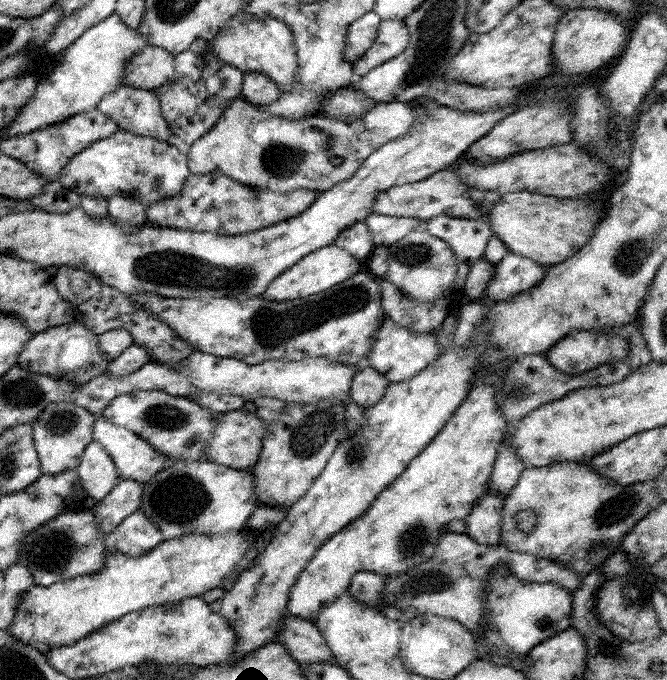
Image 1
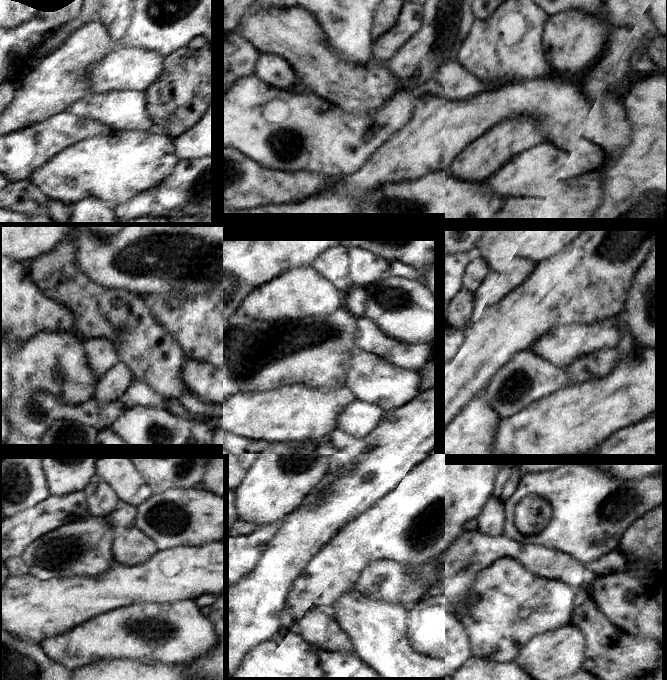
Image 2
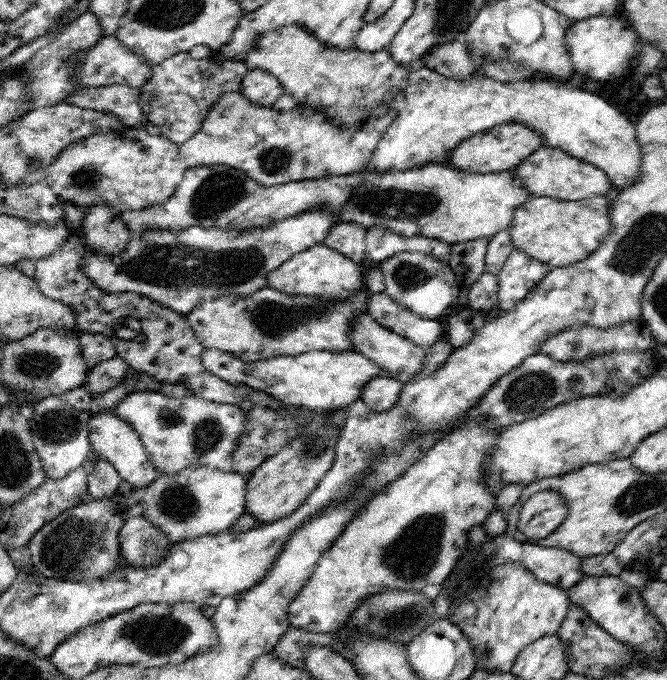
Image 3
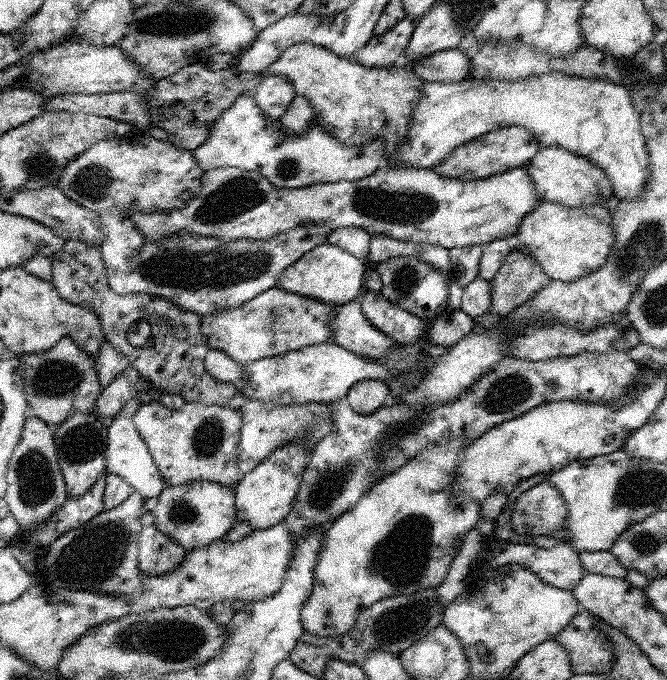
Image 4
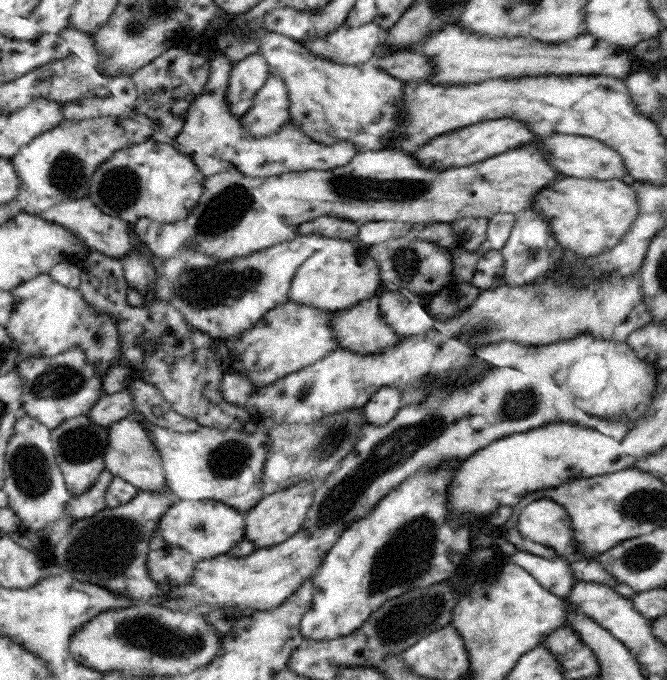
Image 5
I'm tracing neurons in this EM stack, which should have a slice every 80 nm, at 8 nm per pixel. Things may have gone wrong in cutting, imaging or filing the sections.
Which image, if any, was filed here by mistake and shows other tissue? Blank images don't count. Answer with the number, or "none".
none

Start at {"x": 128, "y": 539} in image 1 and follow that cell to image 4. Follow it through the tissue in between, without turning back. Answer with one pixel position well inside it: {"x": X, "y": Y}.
{"x": 156, "y": 555}

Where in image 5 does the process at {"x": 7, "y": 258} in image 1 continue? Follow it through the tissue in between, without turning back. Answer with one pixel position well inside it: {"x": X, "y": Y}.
{"x": 48, "y": 321}

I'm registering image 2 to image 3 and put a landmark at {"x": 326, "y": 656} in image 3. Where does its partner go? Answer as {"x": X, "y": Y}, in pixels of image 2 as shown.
{"x": 330, "y": 627}

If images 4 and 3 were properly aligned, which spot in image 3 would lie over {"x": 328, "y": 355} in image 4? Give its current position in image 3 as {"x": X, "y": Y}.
{"x": 341, "y": 356}

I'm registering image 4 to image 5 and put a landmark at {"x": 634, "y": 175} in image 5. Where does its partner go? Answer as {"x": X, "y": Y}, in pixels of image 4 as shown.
{"x": 623, "y": 202}

